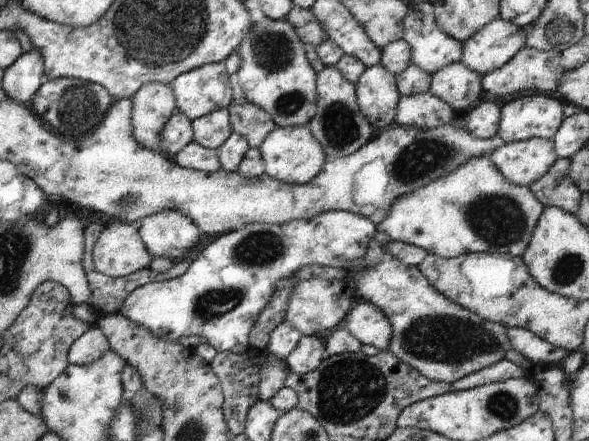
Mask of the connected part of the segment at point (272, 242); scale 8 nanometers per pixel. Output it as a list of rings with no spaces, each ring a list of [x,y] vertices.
[[[331,211],[309,220],[293,220],[282,225],[250,224],[238,231],[216,237],[190,264],[189,270],[177,278],[152,282],[136,288],[125,298],[121,313],[139,326],[145,326],[153,336],[175,342],[183,336],[203,336],[218,352],[243,354],[249,347],[249,334],[256,326],[257,316],[269,306],[277,282],[293,278],[303,266],[333,267],[348,271],[355,260],[363,258],[377,227],[360,214]]]

